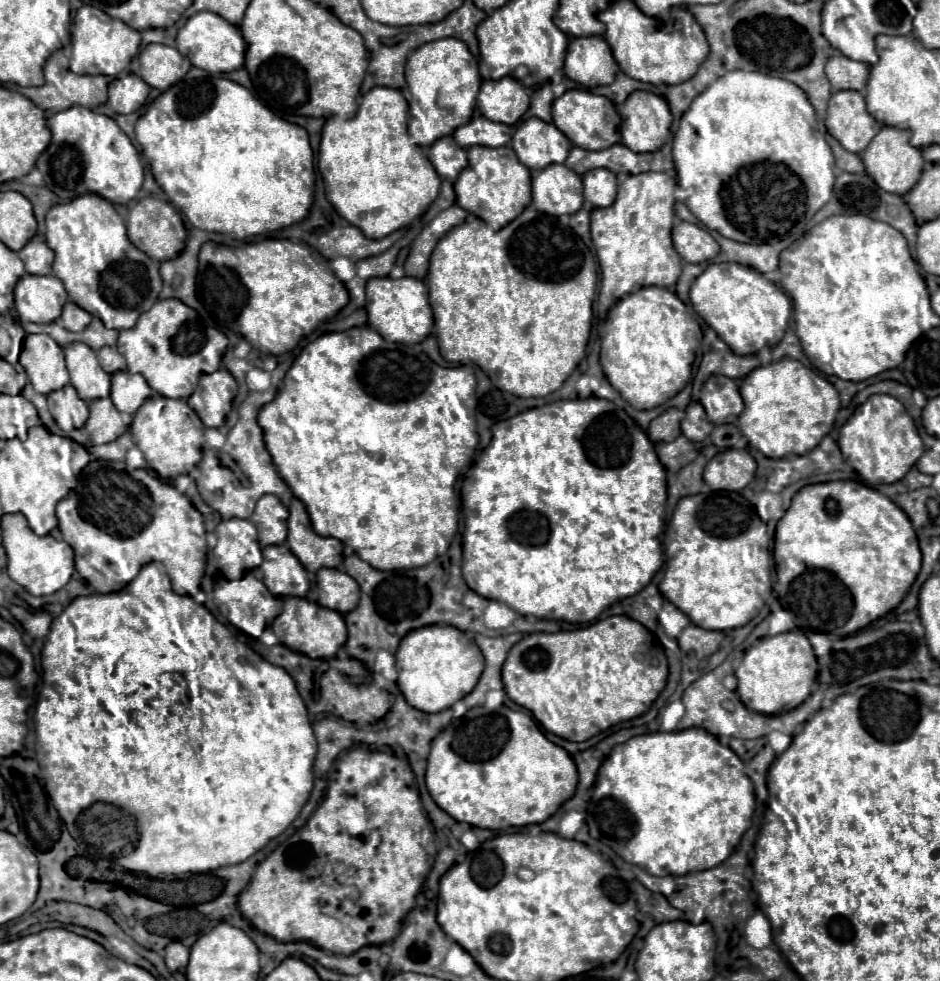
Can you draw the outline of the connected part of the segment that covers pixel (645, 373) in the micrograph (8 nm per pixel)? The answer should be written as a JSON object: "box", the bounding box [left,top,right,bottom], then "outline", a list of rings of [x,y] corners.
{"box":[601,287,699,409],"outline":[[[641,287],[639,291],[619,299],[603,323],[601,339],[601,367],[609,383],[635,409],[653,409],[677,395],[691,377],[695,349],[699,345],[699,331],[689,319],[685,303],[665,287]]]}

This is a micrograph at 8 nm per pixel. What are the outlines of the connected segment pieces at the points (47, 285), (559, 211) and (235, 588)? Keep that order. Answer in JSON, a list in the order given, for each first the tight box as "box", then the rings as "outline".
[{"box":[15,275,67,323],"outline":[[[23,275],[15,285],[15,307],[21,321],[51,323],[61,315],[67,291],[55,275]]]},{"box":[533,165,583,215],"outline":[[[549,165],[533,175],[533,207],[545,211],[547,215],[571,215],[583,205],[583,185],[581,177],[575,171],[569,171],[565,165]]]},{"box":[213,571,281,637],"outline":[[[252,571],[245,574],[243,579],[221,580],[214,588],[213,597],[218,610],[229,619],[229,623],[251,637],[259,637],[281,613],[281,599],[269,595],[267,587],[255,579]]]}]

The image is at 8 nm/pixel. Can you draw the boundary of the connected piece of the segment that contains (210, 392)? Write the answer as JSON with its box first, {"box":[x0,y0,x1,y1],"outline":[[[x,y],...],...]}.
{"box":[187,369,237,427],"outline":[[[219,369],[211,375],[201,375],[197,391],[187,399],[205,427],[221,427],[231,411],[237,383],[227,369]]]}

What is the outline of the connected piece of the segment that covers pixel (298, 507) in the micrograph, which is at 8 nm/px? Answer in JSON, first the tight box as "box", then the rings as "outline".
{"box":[289,499,343,573],"outline":[[[291,499],[289,505],[289,549],[301,559],[303,567],[311,573],[321,567],[341,567],[343,563],[343,543],[333,537],[321,537],[313,531],[305,505],[299,499]]]}

